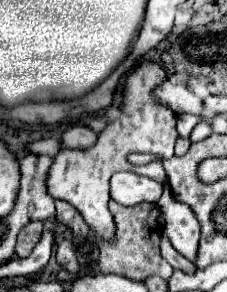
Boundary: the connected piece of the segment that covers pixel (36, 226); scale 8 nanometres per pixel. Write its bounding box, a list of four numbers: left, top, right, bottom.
[16,222,40,258]

